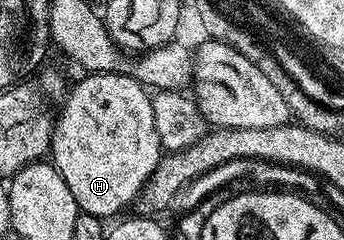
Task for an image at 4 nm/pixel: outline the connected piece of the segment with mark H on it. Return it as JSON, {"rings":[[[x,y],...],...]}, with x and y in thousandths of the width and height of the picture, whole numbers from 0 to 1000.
{"rings":[[[259,304],[203,379],[172,471],[151,508],[148,683],[195,763],[227,875],[314,913],[358,854],[378,858],[474,650],[424,358],[363,304]]]}

